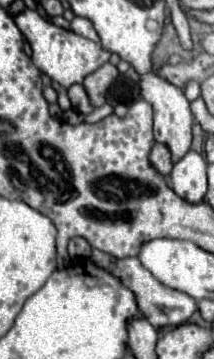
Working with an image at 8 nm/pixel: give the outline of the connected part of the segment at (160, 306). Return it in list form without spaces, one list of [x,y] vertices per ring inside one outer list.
[[[93,250],[91,260],[93,260],[99,268],[103,268],[103,270],[111,272],[113,276],[117,276],[117,278],[123,282],[123,286],[127,286],[127,288],[135,294],[135,302],[137,302],[141,314],[143,314],[155,328],[161,328],[161,326],[179,326],[181,322],[187,322],[187,320],[191,318],[191,314],[197,310],[197,302],[195,302],[191,296],[187,296],[187,294],[183,294],[183,292],[177,292],[177,290],[173,290],[173,288],[163,286],[149,270],[145,270],[145,268],[141,266],[139,258],[121,258],[121,260],[119,260],[119,258],[115,258],[115,256],[107,254],[107,252]]]

